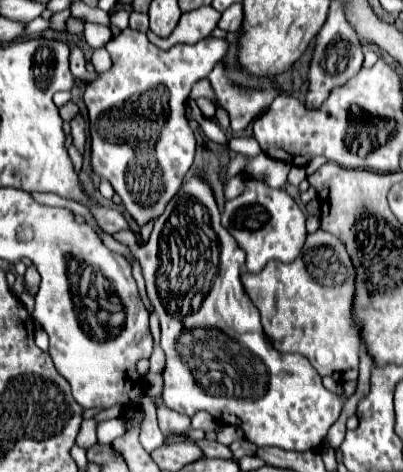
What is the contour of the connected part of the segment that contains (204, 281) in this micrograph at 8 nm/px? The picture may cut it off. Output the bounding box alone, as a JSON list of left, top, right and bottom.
[133,172,343,452]

